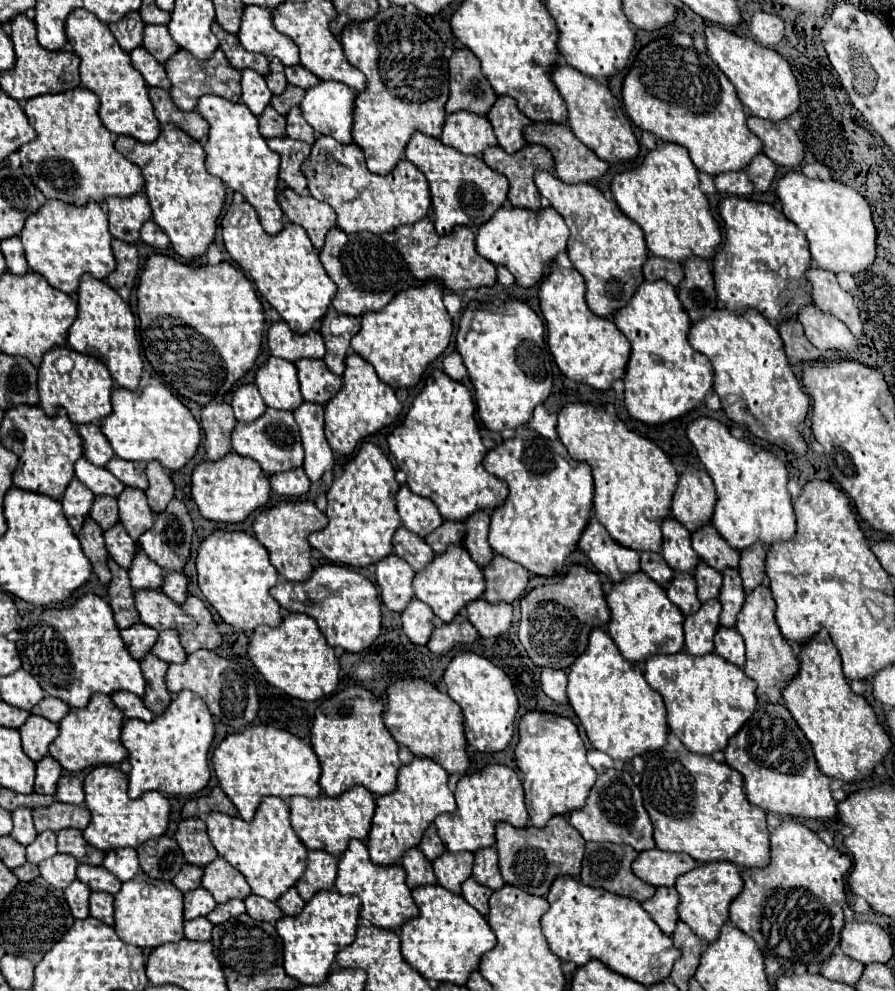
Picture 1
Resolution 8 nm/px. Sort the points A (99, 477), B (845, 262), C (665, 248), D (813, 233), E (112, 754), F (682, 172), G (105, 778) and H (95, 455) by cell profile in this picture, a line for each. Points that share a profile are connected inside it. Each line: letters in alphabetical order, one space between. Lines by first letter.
A
B D
C F
E
G
H

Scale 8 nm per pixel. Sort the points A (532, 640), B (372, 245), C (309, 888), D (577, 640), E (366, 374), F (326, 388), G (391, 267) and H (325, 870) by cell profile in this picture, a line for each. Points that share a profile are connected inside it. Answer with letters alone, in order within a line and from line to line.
A D
B G
C H
E
F

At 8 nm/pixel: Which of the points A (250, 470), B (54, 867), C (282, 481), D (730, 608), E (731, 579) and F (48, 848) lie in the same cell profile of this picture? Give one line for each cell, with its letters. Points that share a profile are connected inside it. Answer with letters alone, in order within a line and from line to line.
A
B
C
D E
F

